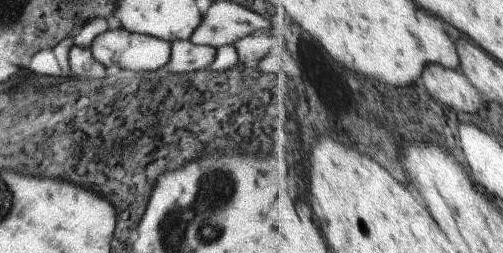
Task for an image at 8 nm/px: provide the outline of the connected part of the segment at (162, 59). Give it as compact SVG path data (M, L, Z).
M118 24L112 25L103 34L99 34L91 44L93 58L101 62L103 66L121 66L121 68L137 72L137 70L161 69L171 60L171 42L163 38L155 38L151 34L147 36L147 34L127 32Z

